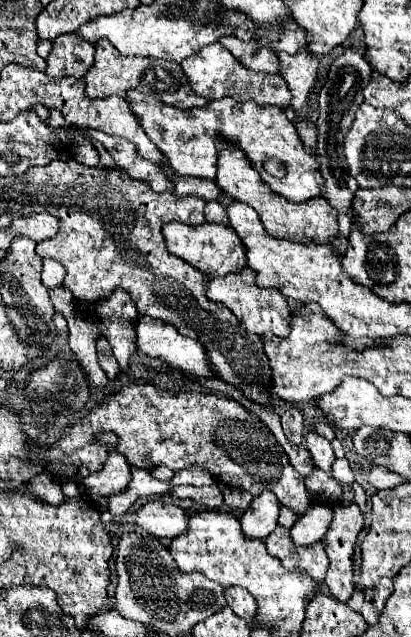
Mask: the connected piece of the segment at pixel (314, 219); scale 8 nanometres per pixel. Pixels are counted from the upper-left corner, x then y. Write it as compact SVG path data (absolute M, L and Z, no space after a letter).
M225 139L217 141L217 147L219 147L217 179L215 179L217 185L223 187L223 191L229 197L251 205L257 211L257 215L269 235L287 239L287 241L299 241L299 243L331 243L339 235L337 211L329 205L329 201L325 197L315 197L307 203L287 201L283 195L275 193L271 187L267 187L263 183L257 169L253 167L253 163L247 159L247 155L241 149L237 149L233 143L227 143Z

